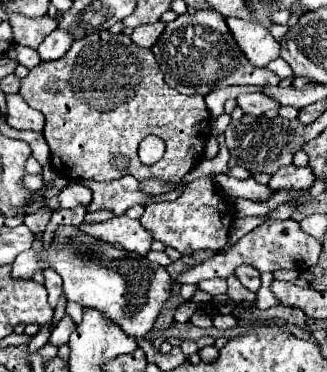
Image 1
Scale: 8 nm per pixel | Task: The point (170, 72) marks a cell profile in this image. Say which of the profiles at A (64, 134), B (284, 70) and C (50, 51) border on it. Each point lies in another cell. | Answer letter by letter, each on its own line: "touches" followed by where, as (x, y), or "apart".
A: touches (167, 83)
B: touches (273, 72)
C: apart

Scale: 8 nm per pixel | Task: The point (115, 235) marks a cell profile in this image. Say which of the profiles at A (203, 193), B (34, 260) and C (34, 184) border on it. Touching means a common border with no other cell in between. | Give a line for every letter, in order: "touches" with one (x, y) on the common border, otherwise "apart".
A: touches (145, 229)
B: touches (109, 241)
C: apart

